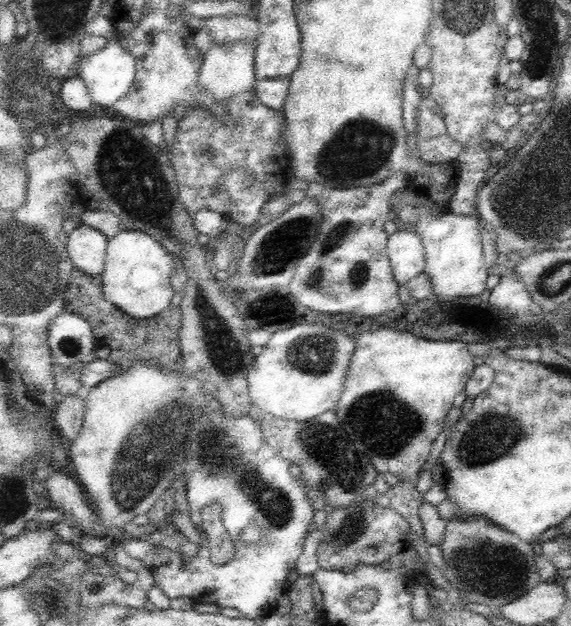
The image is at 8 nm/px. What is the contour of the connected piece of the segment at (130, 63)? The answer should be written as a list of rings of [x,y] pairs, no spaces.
[[[108,40],[107,45],[88,56],[81,56],[80,77],[88,88],[91,101],[100,106],[112,106],[129,92],[136,74],[136,59],[122,45],[120,40]]]

